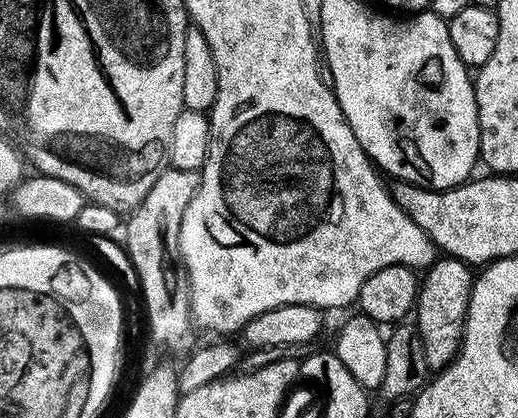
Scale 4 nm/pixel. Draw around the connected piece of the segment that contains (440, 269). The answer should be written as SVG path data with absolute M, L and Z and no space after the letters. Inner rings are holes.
M439 258L422 273L419 297L415 300L413 323L419 329L425 346L425 362L428 369L442 370L453 362L463 345L463 327L467 321L473 268L463 260Z

